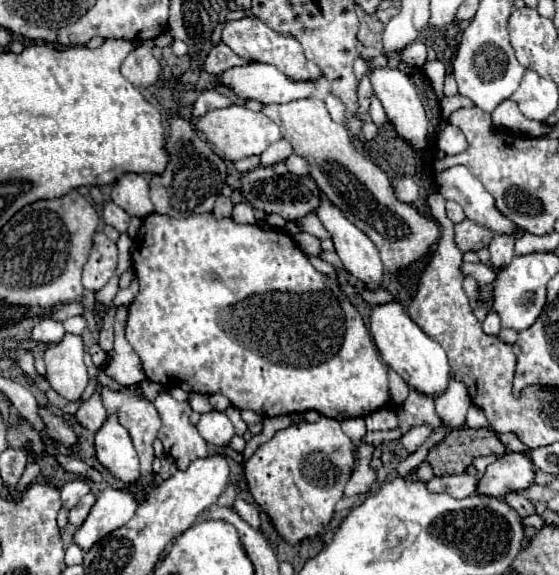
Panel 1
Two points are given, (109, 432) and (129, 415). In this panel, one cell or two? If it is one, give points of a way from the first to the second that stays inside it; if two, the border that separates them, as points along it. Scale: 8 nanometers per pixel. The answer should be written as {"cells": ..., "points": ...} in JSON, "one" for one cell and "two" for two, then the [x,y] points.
{"cells":"two","points":[[107,414],[118,415],[120,423],[130,434],[134,449],[137,451],[140,460],[141,477],[137,482]]}

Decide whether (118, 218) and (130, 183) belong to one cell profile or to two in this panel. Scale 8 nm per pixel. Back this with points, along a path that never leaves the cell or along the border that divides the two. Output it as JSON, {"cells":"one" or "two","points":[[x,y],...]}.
{"cells":"two","points":[[109,199],[116,203],[118,207],[124,209],[124,211],[126,211],[126,213],[128,213],[128,215],[130,215],[131,218]]}

